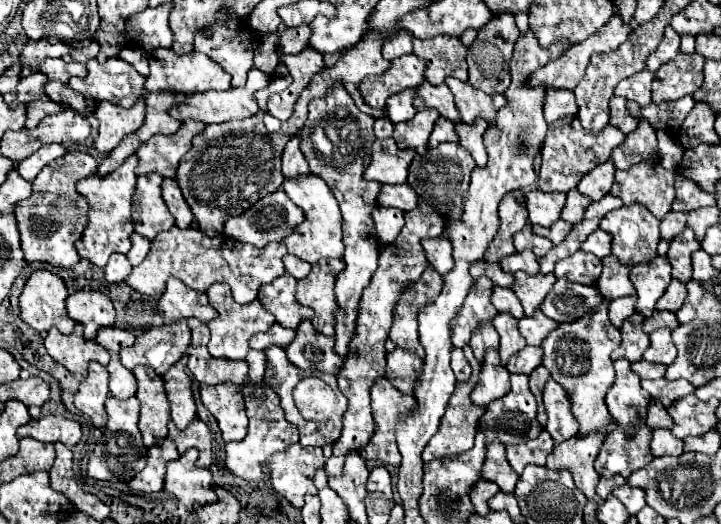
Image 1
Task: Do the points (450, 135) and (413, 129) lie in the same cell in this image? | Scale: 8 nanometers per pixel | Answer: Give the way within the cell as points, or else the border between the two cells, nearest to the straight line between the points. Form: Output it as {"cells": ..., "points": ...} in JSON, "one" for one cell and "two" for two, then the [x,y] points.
{"cells":"two","points":[[427,146],[430,134],[434,129],[436,120],[439,119],[441,115]]}

